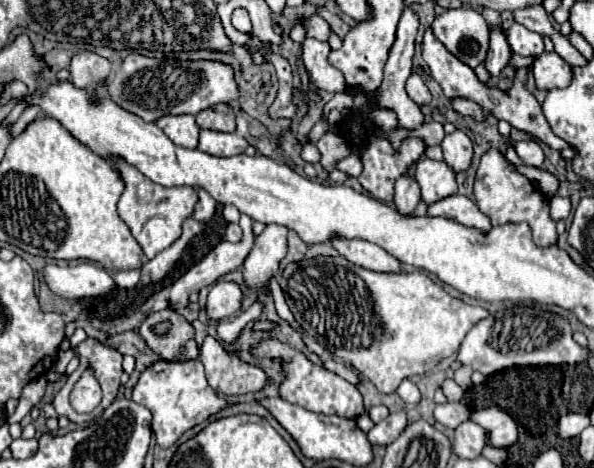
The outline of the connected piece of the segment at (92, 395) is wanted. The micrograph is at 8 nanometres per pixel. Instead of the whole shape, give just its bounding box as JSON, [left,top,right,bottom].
[71,369,101,414]

